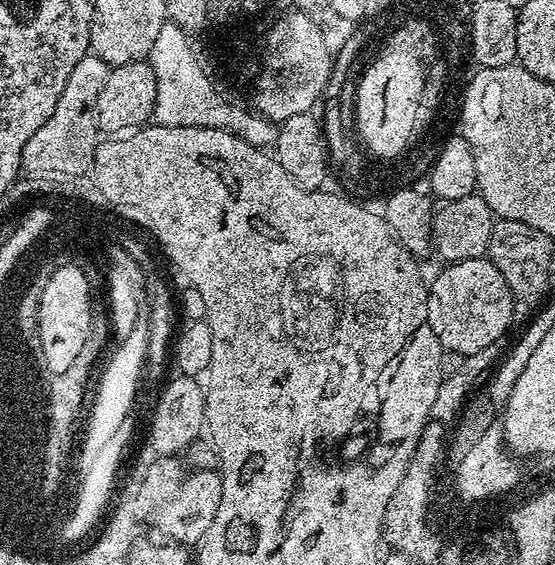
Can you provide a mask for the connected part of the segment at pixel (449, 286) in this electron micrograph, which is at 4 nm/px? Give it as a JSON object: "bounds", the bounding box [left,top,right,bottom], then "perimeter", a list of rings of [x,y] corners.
{"bounds":[430,258,514,357],"perimeter":[[[488,258],[478,260],[463,260],[457,264],[448,264],[436,276],[436,281],[430,284],[430,300],[434,305],[431,313],[432,329],[440,340],[443,351],[457,352],[467,357],[490,346],[499,345],[512,324],[512,304],[514,297],[509,290],[502,274],[492,265]]]}

